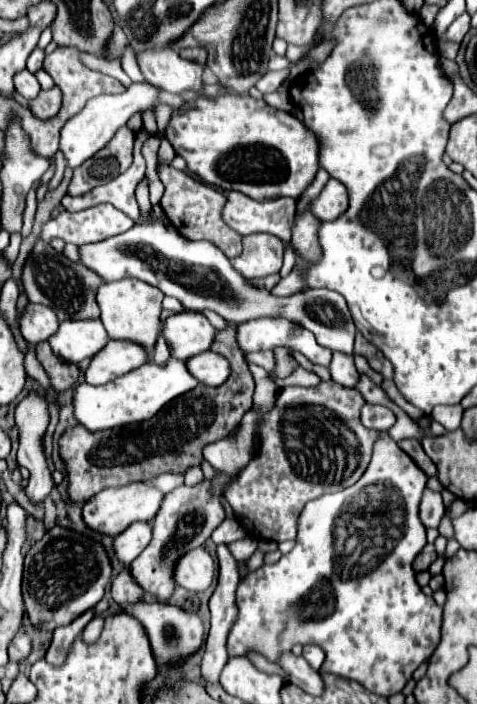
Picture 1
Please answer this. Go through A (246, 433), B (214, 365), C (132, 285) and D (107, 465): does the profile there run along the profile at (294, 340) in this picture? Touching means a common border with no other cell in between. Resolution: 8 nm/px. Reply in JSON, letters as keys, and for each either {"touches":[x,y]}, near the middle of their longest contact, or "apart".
{"A":"apart","B":"apart","C":"apart","D":{"touches":[237,343]}}

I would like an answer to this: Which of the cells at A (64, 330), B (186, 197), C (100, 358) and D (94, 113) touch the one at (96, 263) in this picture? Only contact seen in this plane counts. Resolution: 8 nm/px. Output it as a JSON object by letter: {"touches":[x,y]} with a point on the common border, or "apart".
{"A":"apart","B":{"touches":[201,239]},"C":"apart","D":"apart"}

